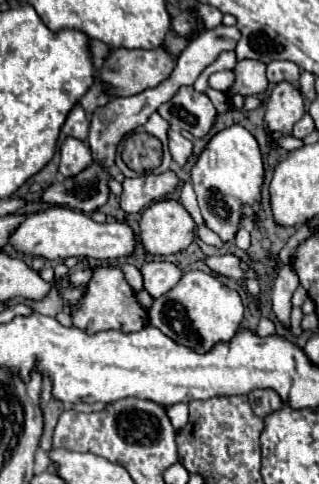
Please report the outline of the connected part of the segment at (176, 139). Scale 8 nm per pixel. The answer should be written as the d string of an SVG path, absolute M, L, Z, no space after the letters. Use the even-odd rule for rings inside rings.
M169 129L169 151L171 151L173 161L179 167L183 167L187 163L187 159L191 157L191 153L193 153L193 143L189 139L185 139L179 131Z

